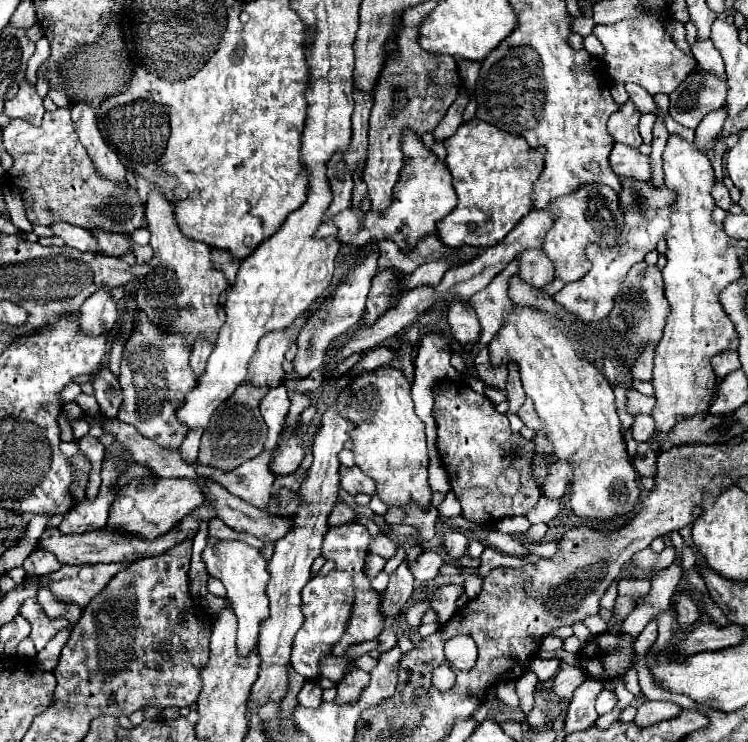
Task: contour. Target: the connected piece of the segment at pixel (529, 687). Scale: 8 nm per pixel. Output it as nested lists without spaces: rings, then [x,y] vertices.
[[[530,670],[524,672],[516,682],[516,692],[520,697],[520,706],[525,715],[533,709],[535,700],[534,692],[539,681],[536,674]]]

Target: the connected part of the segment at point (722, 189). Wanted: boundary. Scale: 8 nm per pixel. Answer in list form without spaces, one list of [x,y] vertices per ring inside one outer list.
[[[714,184],[714,192],[712,192],[712,196],[714,196],[714,200],[716,200],[716,206],[718,208],[722,208],[722,210],[730,210],[730,204],[732,204],[732,200],[730,200],[730,194],[728,194],[728,190],[726,190],[726,186],[724,184]]]

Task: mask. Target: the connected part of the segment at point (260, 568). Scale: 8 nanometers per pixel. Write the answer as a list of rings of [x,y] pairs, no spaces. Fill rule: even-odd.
[[[218,540],[216,544],[208,544],[202,552],[202,560],[212,578],[218,578],[226,586],[226,598],[232,602],[238,622],[236,646],[239,654],[246,654],[256,648],[258,642],[258,624],[266,618],[268,596],[266,586],[270,582],[268,560],[262,552],[244,540]]]

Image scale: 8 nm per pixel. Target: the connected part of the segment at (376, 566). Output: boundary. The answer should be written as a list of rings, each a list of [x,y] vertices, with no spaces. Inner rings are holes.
[[[368,554],[366,556],[366,564],[364,564],[364,574],[368,580],[374,580],[376,574],[384,568],[384,558],[378,554]]]

